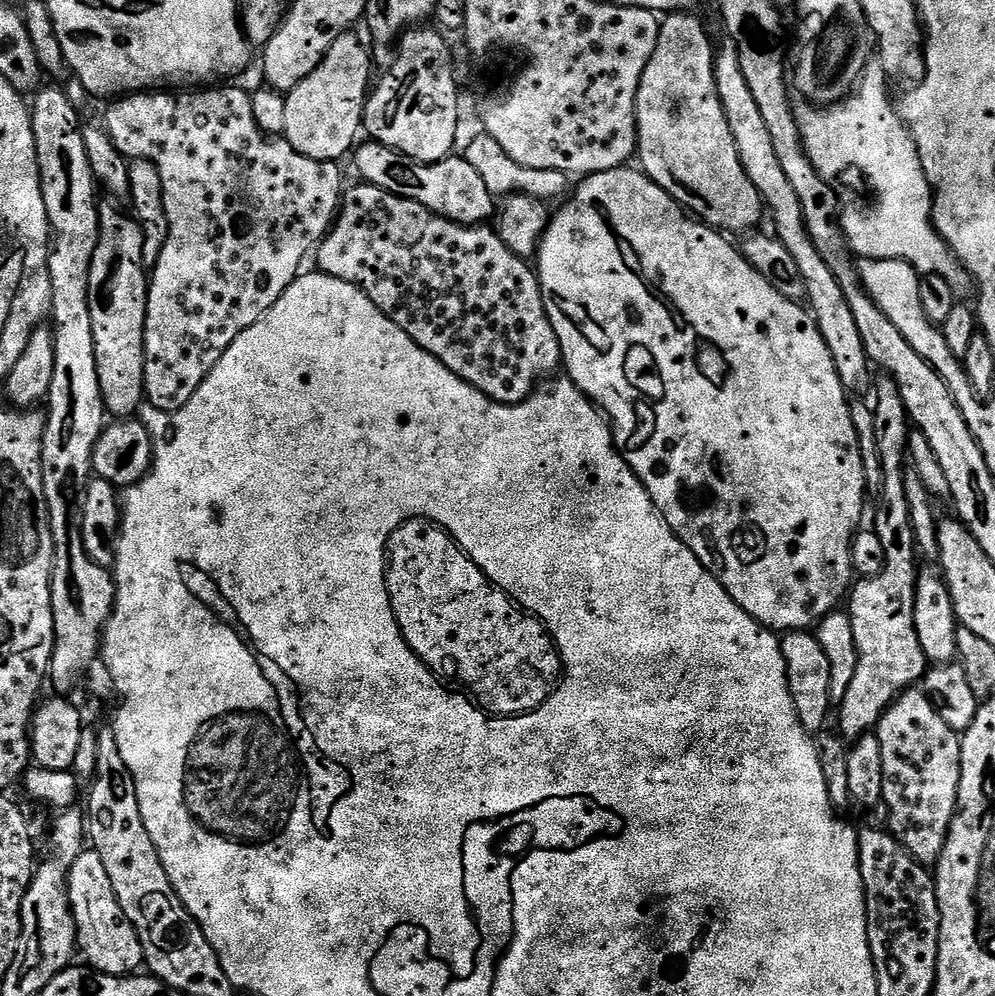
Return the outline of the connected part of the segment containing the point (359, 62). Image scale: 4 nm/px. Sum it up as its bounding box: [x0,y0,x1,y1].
[282,30,374,161]

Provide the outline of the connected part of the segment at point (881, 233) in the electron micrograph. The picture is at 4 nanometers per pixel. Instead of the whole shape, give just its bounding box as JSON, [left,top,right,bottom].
[798,70,973,293]

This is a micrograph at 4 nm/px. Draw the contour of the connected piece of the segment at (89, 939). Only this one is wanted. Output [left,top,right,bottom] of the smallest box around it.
[68,850,144,976]

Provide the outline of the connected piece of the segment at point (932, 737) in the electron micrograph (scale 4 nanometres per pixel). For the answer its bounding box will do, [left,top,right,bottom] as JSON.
[874,686,960,865]

